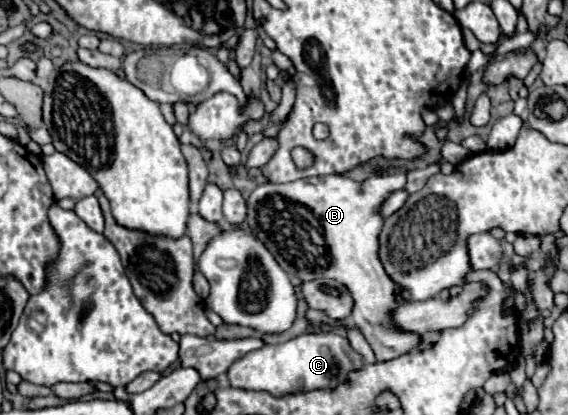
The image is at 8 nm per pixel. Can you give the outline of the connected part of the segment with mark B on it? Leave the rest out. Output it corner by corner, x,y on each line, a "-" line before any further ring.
404,173
368,177
364,181
320,175
282,185
258,185
248,199
246,223
250,231
266,245
286,273
302,281
328,277
350,289
356,303
352,309
354,325
366,337
376,361
392,361
402,353
412,353
422,343
418,333
406,333
394,325
392,311
400,305
398,283
388,277
378,257
378,235
384,223
380,205
392,191
404,185

